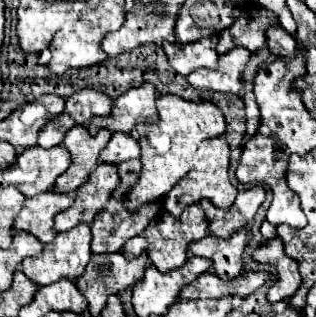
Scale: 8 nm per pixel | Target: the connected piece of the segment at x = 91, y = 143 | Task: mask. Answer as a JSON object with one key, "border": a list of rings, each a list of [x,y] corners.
{"border":[[[84,126],[68,130],[62,146],[70,152],[70,168],[56,180],[54,190],[68,194],[80,188],[98,166],[98,152],[108,144],[110,136],[112,134],[108,130],[100,130],[96,136],[90,136]]]}

